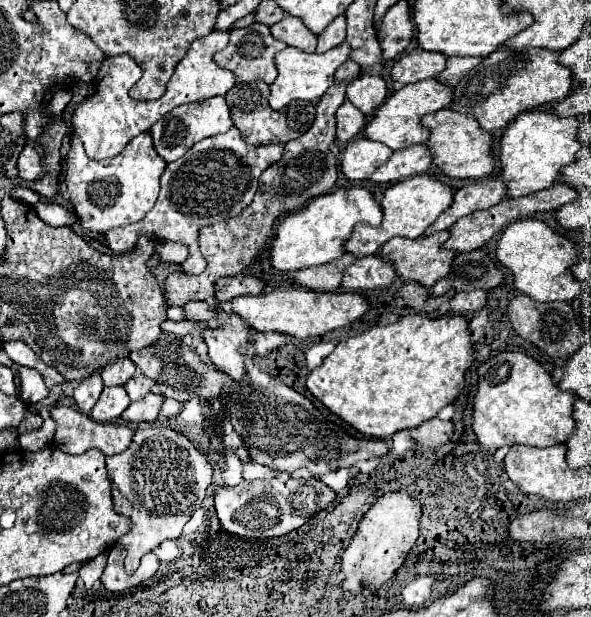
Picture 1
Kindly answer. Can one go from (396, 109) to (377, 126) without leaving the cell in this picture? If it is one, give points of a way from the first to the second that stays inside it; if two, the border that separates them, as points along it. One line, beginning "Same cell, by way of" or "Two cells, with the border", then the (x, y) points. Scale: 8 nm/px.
Same cell, by way of (382, 113)

